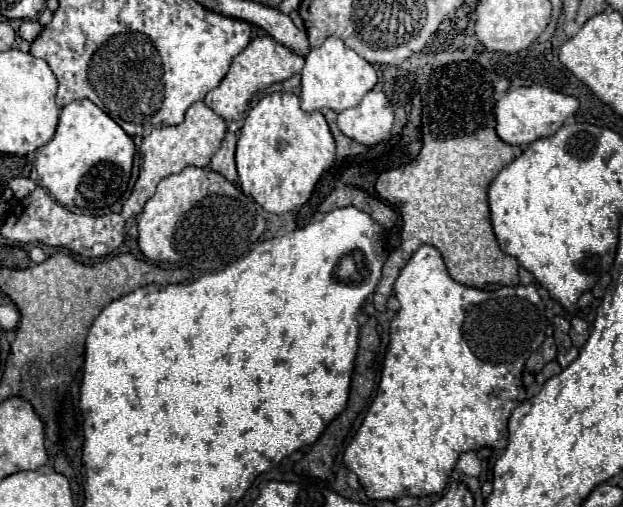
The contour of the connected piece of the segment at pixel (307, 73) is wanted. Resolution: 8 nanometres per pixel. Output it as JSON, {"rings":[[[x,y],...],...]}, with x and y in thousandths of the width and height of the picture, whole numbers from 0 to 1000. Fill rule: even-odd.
{"rings":[[[523,75],[514,95],[498,99],[491,110],[491,126],[485,138],[485,217],[504,221],[517,213],[530,213],[536,221],[549,221],[555,213],[568,213],[578,205],[587,181],[594,181],[607,162],[607,146],[594,122],[587,122],[575,103],[555,95],[546,75]]]}

